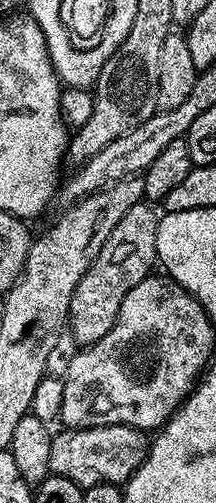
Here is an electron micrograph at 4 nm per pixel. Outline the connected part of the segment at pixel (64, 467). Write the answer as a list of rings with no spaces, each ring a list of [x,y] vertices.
[[[94,425],[88,429],[64,428],[62,432],[56,432],[51,438],[51,446],[49,447],[51,473],[57,477],[73,479],[73,483],[84,487],[97,483],[122,486],[135,474],[137,467],[141,467],[141,463],[147,457],[148,434],[144,430],[134,429],[132,425]]]

